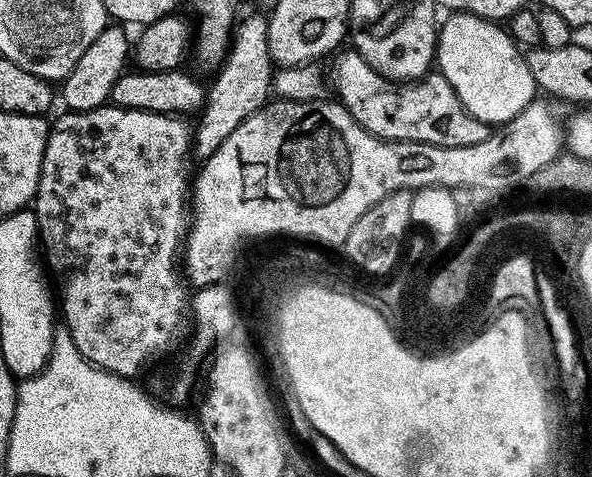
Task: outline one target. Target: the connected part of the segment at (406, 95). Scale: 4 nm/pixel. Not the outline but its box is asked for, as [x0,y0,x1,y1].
[332,52,490,147]

